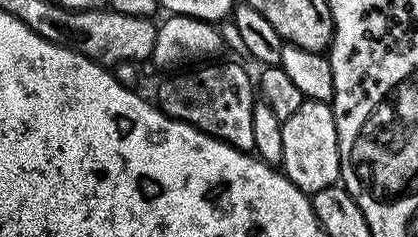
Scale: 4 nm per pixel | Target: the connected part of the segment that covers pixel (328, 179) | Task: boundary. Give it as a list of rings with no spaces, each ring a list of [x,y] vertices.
[[[303,101],[301,108],[297,108],[293,116],[283,119],[281,144],[283,145],[281,169],[287,175],[287,179],[304,194],[310,196],[321,188],[329,188],[340,181],[337,128],[328,103]]]

